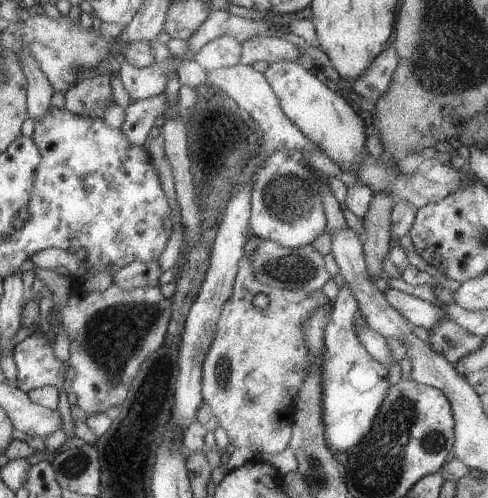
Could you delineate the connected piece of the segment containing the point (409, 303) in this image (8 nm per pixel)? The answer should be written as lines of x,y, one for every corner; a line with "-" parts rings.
388,287
385,291
386,300
413,326
422,326
426,330
433,329
439,320
447,318
445,312
437,306
412,296
407,292

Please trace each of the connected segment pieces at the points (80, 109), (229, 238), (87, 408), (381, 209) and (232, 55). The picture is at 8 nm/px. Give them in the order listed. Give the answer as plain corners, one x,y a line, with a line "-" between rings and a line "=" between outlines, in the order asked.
104,72
78,81
63,94
63,107
80,116
103,118
107,106
114,103
110,83
112,76
113,73
=
246,181
238,183
227,202
223,211
223,217
218,225
216,238
213,240
210,266
206,271
200,292
190,307
185,329
182,335
181,347
179,350
179,371
177,385
175,386
174,406
172,421
175,422
175,429
178,429
183,436
185,428
196,421
198,408
203,402
202,375
203,362
206,353
213,343
217,322
222,312
224,303
232,296
233,284
239,271
239,262
247,257
244,250
246,240
250,232
249,220
251,215
251,190
254,182
=
84,280
72,281
72,294
59,312
64,329
68,332
69,360
72,379
71,389
77,396
77,404
86,416
105,413
111,406
120,406
126,400
130,385
142,363
156,352
166,338
171,319
172,301
158,287
138,287
124,292
112,284
104,292
93,292
=
386,189
383,192
374,191
368,212
363,218
363,249
373,280
384,273
383,260
391,249
391,210
395,204
395,200
=
228,35
211,40
195,56
195,61
208,69
229,69
240,63
242,45

